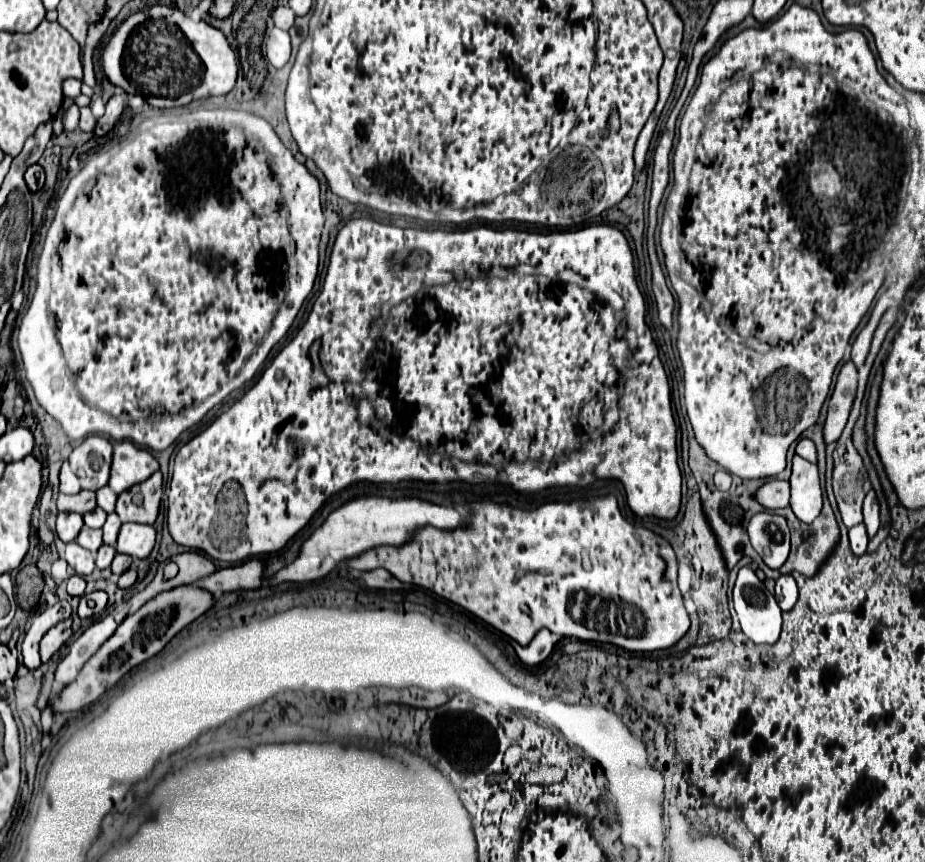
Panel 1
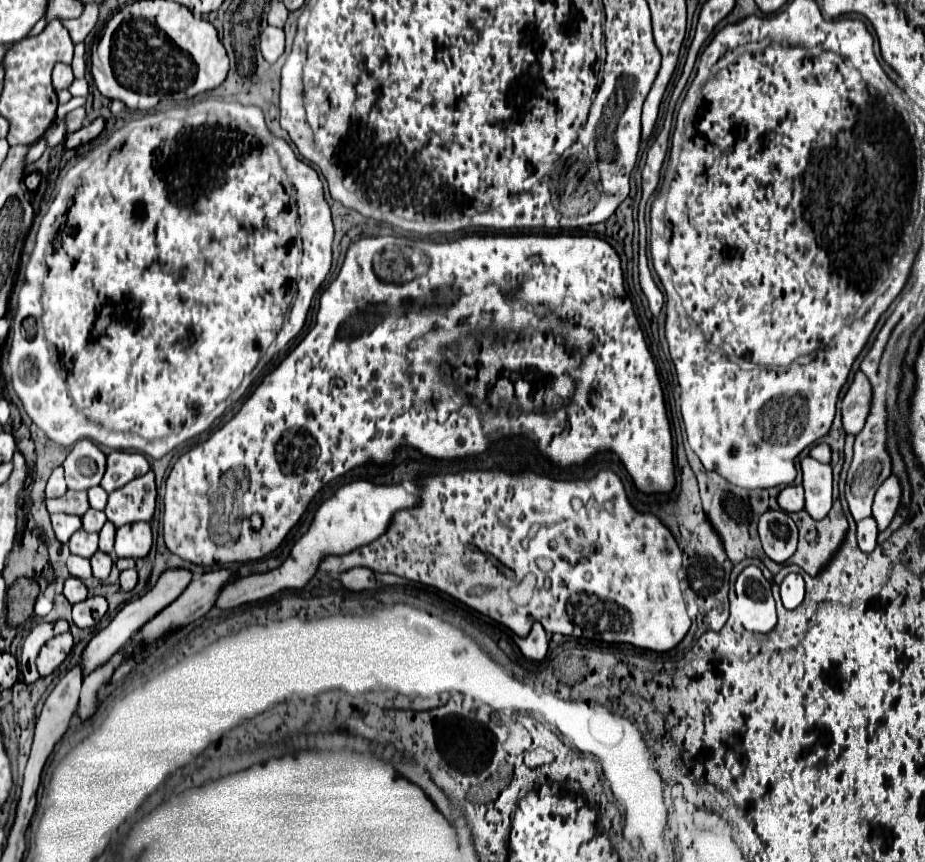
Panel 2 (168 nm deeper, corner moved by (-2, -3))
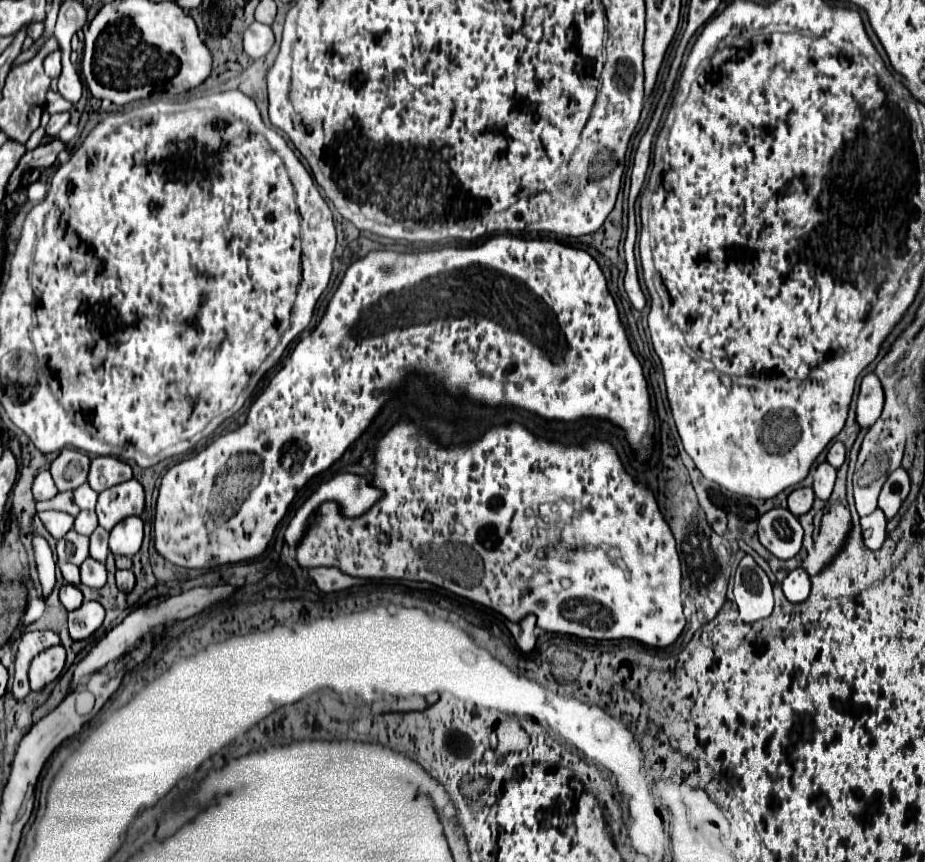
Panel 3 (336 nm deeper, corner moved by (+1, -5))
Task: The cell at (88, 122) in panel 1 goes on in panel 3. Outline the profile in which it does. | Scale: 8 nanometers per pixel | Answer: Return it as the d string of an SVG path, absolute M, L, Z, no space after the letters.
M56 113L56 115L52 115L48 125L46 125L46 135L56 137L58 131L68 123L68 119L70 119L70 113Z

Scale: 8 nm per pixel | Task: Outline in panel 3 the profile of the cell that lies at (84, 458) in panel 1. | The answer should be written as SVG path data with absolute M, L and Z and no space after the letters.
M62 449L60 455L50 463L50 473L58 491L80 487L86 481L88 469L90 469L88 455L74 449Z

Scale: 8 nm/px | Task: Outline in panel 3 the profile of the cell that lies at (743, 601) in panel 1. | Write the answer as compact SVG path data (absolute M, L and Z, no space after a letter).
M744 555L734 575L734 601L746 623L766 619L774 607L772 583L764 569L750 557Z

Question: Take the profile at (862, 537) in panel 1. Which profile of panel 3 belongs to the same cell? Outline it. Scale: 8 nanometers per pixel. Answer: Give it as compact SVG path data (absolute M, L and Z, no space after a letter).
M876 509L870 515L862 517L860 523L862 523L862 533L864 533L864 543L874 551L880 549L886 539L886 517L882 509Z

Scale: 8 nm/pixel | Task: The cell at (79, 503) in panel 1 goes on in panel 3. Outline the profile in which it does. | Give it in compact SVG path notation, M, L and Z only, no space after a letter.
M62 491L62 493L58 493L54 499L50 499L50 501L40 501L40 503L36 503L36 511L38 511L38 513L40 513L40 511L46 511L46 509L64 511L64 513L70 513L72 517L76 517L76 515L80 513L78 505L76 505L74 499L72 499L72 491Z

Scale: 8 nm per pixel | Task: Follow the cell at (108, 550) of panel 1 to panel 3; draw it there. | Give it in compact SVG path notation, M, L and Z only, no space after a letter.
M88 557L80 565L80 579L86 587L92 587L92 589L104 587L106 585L106 567L104 567L104 563L98 563L92 557Z

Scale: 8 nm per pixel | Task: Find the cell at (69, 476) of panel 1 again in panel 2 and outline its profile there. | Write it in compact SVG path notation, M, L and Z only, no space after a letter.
M57 467L51 477L49 477L49 483L47 483L47 489L45 489L45 495L47 497L61 497L67 493L67 483L65 483L65 477L63 477L63 469Z

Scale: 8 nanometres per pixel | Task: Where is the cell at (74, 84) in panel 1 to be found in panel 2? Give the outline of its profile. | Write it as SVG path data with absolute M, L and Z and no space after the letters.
M57 63L55 69L53 69L53 87L55 91L63 91L63 89L69 89L69 85L73 83L73 71L69 65L61 65Z

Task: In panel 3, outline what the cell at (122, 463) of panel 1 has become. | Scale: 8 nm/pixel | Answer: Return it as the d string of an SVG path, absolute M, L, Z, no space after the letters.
M94 457L90 461L90 473L88 473L88 485L100 493L104 489L110 489L118 483L124 483L132 477L132 469L128 463L114 459L114 457Z

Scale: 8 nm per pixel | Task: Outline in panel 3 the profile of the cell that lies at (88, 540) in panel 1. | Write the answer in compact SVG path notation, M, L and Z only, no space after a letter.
M76 531L66 533L62 539L56 541L56 555L58 561L82 565L82 561L88 557L88 537Z

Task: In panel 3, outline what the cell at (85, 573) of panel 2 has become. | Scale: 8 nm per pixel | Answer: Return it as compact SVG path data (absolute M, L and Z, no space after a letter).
M62 563L60 565L60 571L62 571L62 577L66 583L70 585L80 585L80 575L78 575L78 567L72 565L72 563Z

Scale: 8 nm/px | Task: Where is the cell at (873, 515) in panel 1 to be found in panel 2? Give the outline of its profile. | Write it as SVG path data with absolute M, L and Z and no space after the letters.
M889 477L875 493L875 501L873 501L873 517L877 521L879 531L887 529L887 525L891 523L897 507L899 507L899 499L901 499L901 487L897 477Z

